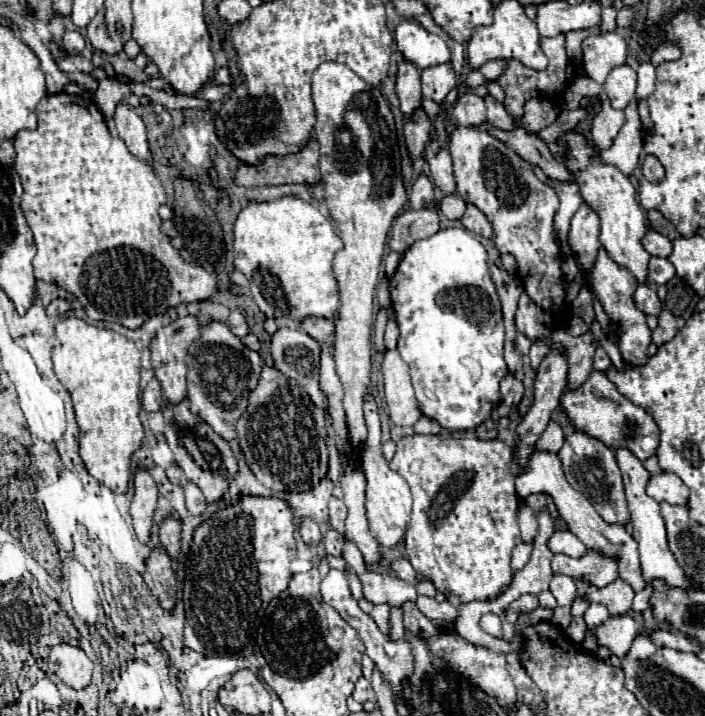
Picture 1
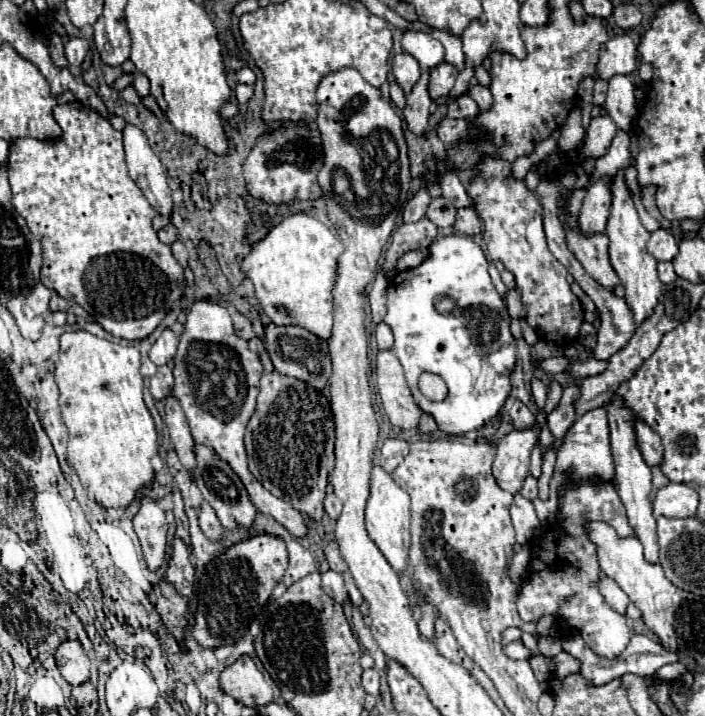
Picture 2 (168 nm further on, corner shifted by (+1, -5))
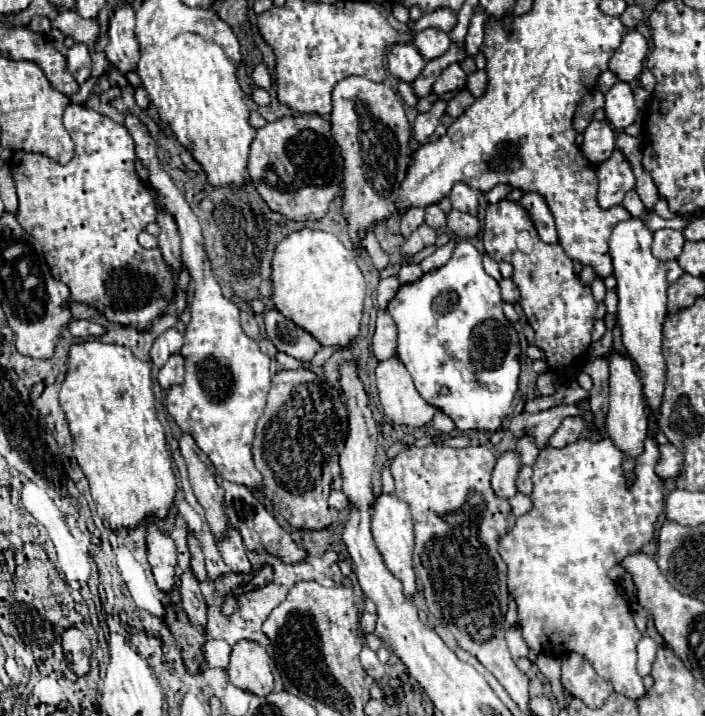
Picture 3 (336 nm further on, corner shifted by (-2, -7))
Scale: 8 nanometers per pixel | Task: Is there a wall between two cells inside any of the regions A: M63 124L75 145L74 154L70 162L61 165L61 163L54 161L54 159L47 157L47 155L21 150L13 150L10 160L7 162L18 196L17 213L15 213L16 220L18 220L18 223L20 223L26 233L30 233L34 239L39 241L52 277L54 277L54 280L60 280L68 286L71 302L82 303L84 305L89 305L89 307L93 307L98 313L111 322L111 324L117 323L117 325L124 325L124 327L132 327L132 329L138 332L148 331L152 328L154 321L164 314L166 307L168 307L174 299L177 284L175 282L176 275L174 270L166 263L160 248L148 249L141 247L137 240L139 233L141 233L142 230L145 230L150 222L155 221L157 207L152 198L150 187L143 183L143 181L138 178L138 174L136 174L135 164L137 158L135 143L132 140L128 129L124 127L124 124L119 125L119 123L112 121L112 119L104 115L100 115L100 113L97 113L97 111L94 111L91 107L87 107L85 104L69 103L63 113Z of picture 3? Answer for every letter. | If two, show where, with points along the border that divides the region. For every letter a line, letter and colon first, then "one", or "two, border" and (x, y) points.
A: one

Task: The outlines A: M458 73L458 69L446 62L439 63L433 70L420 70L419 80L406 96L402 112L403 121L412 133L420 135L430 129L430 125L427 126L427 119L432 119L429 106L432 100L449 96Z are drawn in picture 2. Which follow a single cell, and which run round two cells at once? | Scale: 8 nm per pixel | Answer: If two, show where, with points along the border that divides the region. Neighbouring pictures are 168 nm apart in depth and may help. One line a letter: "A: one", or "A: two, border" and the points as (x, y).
A: two, border (430, 70), (427, 90), (431, 100)

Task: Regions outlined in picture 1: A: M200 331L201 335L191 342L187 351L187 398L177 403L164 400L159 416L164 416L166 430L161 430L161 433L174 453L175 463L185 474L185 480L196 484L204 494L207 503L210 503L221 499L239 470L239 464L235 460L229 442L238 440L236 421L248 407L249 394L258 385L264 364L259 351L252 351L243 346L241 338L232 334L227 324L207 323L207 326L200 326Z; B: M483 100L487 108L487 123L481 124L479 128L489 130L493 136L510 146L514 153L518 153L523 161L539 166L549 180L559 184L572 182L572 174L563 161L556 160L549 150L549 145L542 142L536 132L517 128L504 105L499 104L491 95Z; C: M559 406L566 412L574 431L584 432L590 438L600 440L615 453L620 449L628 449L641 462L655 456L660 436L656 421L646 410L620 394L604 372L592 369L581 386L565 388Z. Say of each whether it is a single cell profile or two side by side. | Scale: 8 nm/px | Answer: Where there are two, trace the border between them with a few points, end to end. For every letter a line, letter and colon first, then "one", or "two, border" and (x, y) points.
A: two, border (187, 398), (190, 404), (189, 408), (228, 442)
B: two, border (486, 123), (502, 130), (511, 130), (516, 126)
C: one

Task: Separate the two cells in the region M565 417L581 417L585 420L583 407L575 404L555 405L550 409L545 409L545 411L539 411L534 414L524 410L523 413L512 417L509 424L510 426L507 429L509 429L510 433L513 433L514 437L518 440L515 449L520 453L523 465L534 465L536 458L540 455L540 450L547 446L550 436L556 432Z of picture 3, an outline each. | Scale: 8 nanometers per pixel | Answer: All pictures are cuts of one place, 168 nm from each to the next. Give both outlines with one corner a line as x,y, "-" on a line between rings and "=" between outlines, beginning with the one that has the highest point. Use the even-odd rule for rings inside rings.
575,404
555,405
534,414
524,410
512,417
507,429
516,438
531,435
541,450
547,446
550,436
556,432
565,417
581,417
585,420
583,407
=
523,435
517,438
516,450
520,453
523,465
533,466
536,458
540,455
540,448
536,445
536,441
531,435

